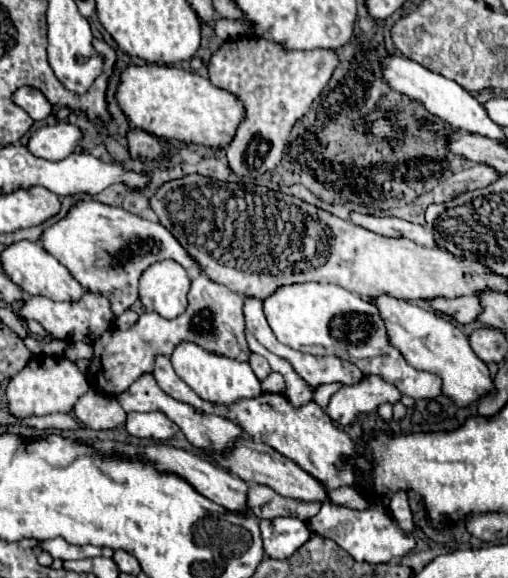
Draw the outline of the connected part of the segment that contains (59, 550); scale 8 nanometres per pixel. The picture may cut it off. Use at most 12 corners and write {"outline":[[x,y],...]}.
{"outline":[[62,538],[42,540],[38,548],[52,558],[78,560],[104,556],[114,550],[98,546],[72,546]]}

